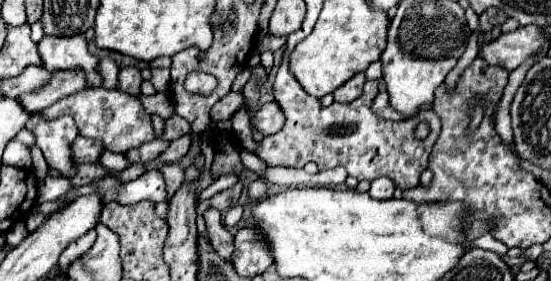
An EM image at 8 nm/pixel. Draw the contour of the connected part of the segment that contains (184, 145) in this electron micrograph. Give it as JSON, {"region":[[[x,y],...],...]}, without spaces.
{"region":[[[181,136],[181,138],[177,138],[177,140],[173,140],[171,142],[171,146],[169,146],[169,150],[165,150],[161,156],[159,156],[159,160],[161,162],[177,162],[177,160],[181,160],[187,152],[189,152],[189,148],[191,148],[191,140],[189,140],[189,136]]]}

